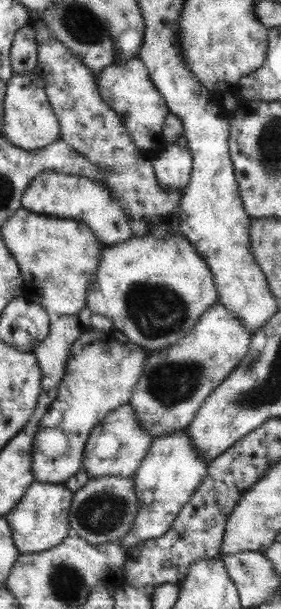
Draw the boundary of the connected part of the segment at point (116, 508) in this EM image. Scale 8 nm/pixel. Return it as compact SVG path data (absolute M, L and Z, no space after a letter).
M91 477L83 488L73 493L68 515L69 532L90 544L119 542L131 530L138 512L138 496L131 477Z

